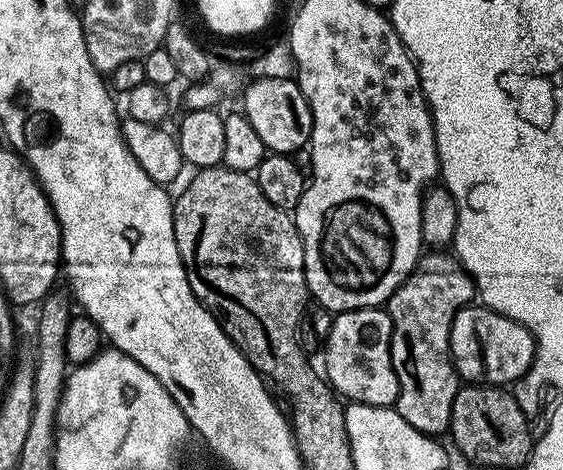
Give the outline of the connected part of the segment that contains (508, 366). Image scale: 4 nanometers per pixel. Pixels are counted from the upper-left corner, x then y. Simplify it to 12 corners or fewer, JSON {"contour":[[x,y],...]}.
{"contour":[[483,305],[450,332],[459,378],[504,387],[534,360],[534,337]]}

